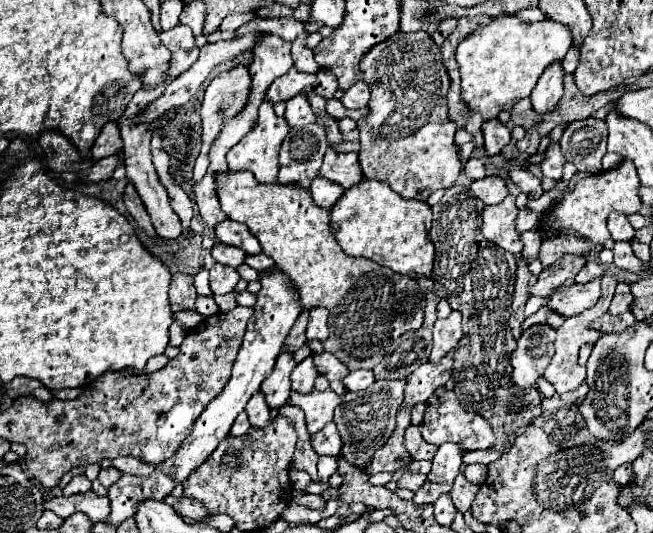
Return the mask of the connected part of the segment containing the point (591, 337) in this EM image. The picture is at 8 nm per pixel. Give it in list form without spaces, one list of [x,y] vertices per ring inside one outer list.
[[[605,274],[605,276],[601,278],[601,290],[603,290],[601,302],[599,302],[595,308],[581,312],[581,316],[565,319],[563,326],[557,330],[557,340],[555,340],[557,352],[555,352],[555,356],[553,356],[553,362],[551,362],[549,368],[545,370],[545,380],[551,382],[557,392],[561,392],[561,394],[563,394],[563,392],[571,392],[571,390],[579,388],[579,386],[585,382],[585,368],[579,366],[579,362],[577,362],[577,358],[579,358],[579,348],[581,348],[583,344],[595,344],[597,338],[601,336],[601,332],[591,330],[589,324],[591,324],[593,318],[599,318],[599,316],[603,316],[603,314],[607,312],[607,308],[609,308],[609,304],[611,304],[611,298],[613,298],[613,294],[615,294],[615,286],[617,286],[617,284],[619,284],[619,280],[617,280],[615,276]]]

